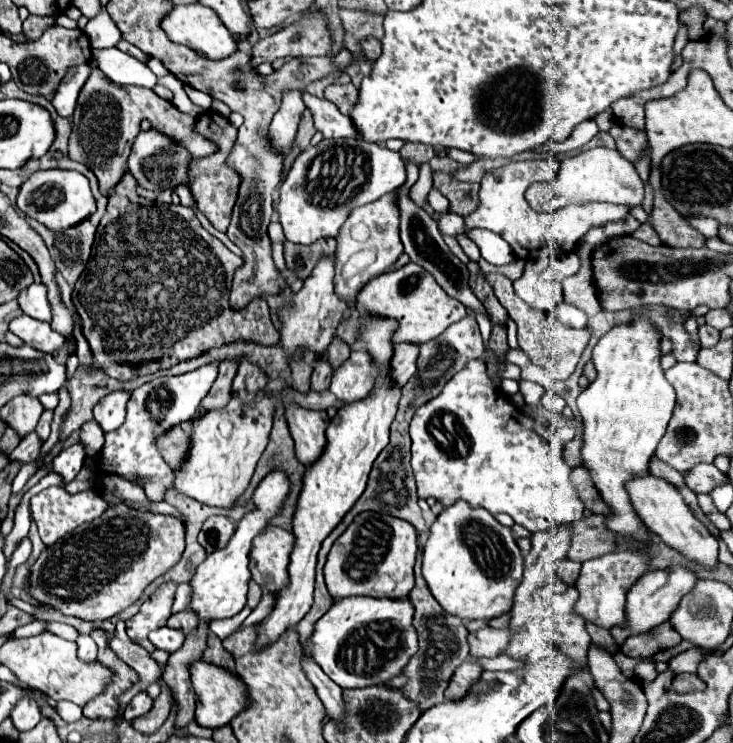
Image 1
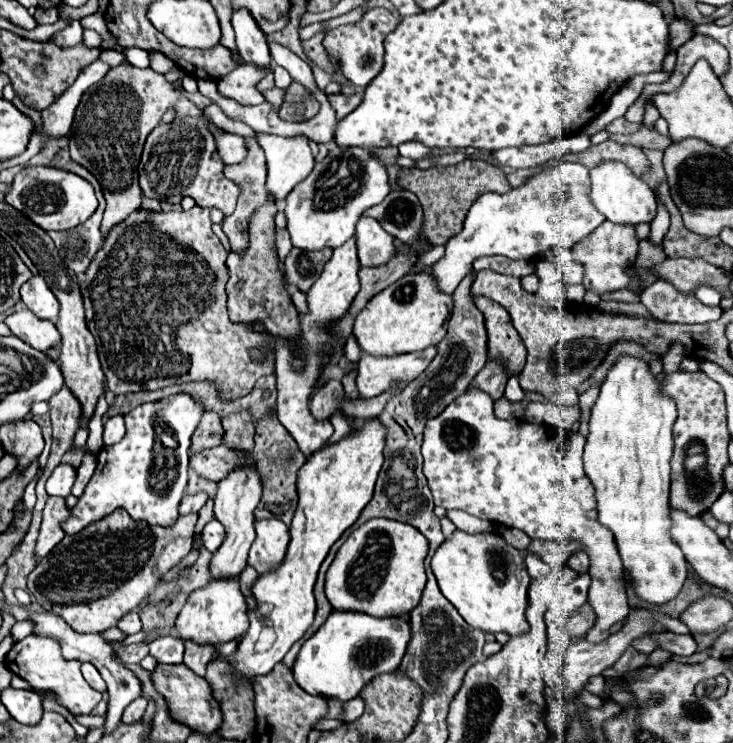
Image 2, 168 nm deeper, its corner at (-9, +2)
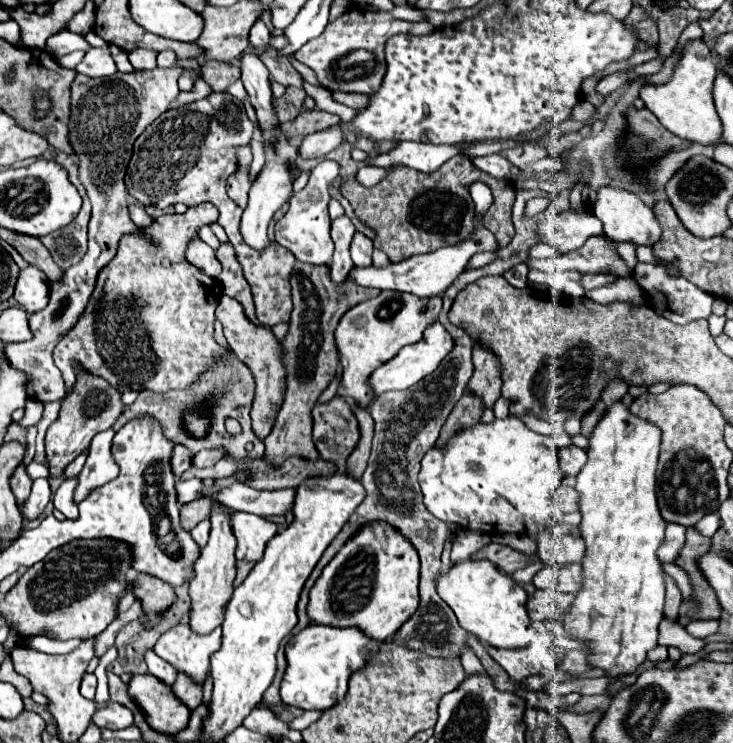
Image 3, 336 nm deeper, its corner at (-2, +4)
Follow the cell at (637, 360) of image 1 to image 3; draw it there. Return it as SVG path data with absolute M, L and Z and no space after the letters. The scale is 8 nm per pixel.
M616 402L608 408L604 418L594 428L590 436L588 462L576 476L578 510L582 514L580 530L586 542L586 552L582 558L582 586L574 596L570 610L562 612L560 626L566 638L578 640L588 652L586 662L592 668L600 668L608 678L618 678L622 674L632 674L640 664L646 662L646 652L656 646L658 624L664 614L664 576L662 562L656 558L656 550L664 538L664 518L660 516L656 504L656 464L660 452L660 430L630 414L630 410Z

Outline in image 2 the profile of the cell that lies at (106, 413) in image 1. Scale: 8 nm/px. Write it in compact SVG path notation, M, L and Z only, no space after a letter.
M121 414L109 416L109 420L105 422L105 432L103 432L105 446L111 446L111 444L119 442L125 436L125 424L123 424L123 420L125 420L125 416L121 416Z

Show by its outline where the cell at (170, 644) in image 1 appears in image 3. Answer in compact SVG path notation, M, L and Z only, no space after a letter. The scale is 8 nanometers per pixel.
M148 650L146 652L146 664L148 664L148 674L156 676L166 686L172 686L174 684L176 670L172 670L172 666L168 662L164 662L160 656L156 656L154 650Z

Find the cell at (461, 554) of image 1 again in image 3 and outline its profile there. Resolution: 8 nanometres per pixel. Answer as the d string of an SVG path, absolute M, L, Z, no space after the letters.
M464 560L454 564L438 578L438 594L454 610L458 624L486 646L516 650L526 648L536 640L536 630L526 612L528 594L512 576L506 576L488 560Z

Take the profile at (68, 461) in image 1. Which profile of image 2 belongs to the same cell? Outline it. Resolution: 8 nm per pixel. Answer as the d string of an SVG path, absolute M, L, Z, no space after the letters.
M59 464L47 480L47 494L51 496L69 496L77 478L77 468L71 464Z

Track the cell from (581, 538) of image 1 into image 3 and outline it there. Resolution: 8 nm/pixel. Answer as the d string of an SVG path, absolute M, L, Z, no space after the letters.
M490 542L490 544L486 544L482 550L478 550L478 552L472 556L472 560L480 560L480 558L490 558L490 562L492 562L494 566L500 566L500 570L504 570L504 574L512 576L512 572L516 572L518 568L522 568L522 566L526 566L528 562L536 560L538 556L530 556L530 558L528 558L528 556L524 556L524 554L508 548L508 546Z

